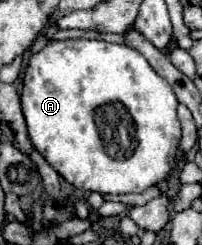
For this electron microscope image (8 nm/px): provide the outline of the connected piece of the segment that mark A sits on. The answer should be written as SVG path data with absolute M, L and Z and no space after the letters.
M62 40L62 42L48 42L38 54L34 54L28 62L26 74L24 74L24 86L22 86L22 112L26 118L26 128L28 128L28 136L34 144L34 148L46 158L46 162L62 176L66 178L70 184L74 184L76 188L82 190L90 190L90 192L100 192L100 194L128 194L128 192L144 192L146 188L166 180L166 176L172 170L174 158L176 158L176 150L180 144L180 122L176 116L176 108L178 108L178 100L176 94L172 92L170 84L158 76L152 66L148 64L148 60L134 48L126 46L126 44L110 44L104 40Z

